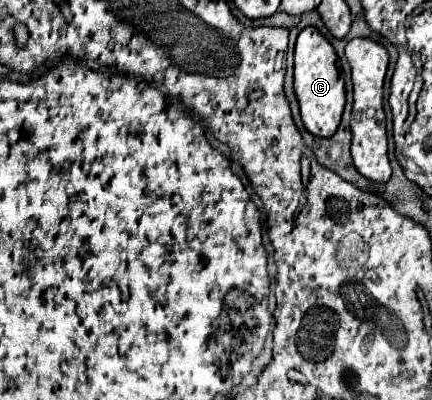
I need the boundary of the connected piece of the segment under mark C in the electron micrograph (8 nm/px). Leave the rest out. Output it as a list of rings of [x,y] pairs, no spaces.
[[[305,27],[297,37],[293,85],[305,129],[315,137],[333,137],[345,107],[345,81],[337,67],[337,55],[333,47],[315,27]]]

